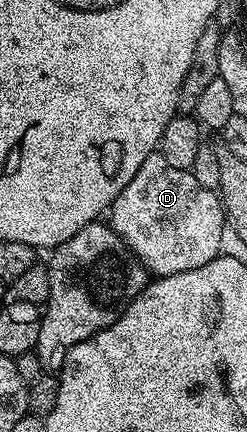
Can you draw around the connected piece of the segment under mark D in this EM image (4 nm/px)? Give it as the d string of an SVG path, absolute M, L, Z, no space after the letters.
M160 153L145 157L133 181L129 181L129 185L125 185L125 189L121 189L121 193L117 193L117 197L111 202L110 215L109 226L122 237L123 243L152 276L196 271L201 265L209 265L209 261L220 255L221 229L225 222L223 200L216 192L205 189L205 185L201 185L201 181L197 181L190 170L170 166Z

